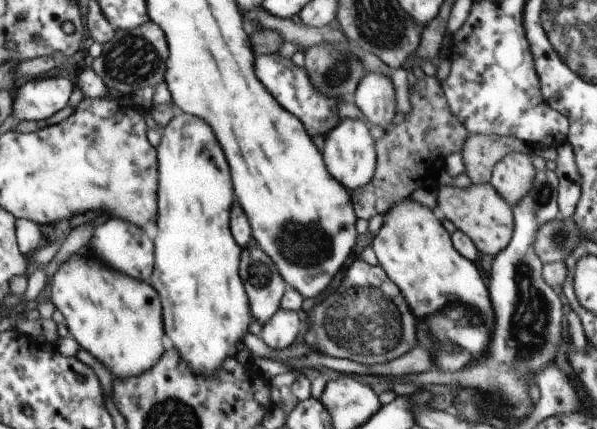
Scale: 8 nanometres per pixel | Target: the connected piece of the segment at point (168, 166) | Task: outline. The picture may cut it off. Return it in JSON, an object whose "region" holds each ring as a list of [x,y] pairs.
{"region":[[[189,113],[179,114],[178,116],[174,116],[172,121],[169,121],[163,130],[163,135],[161,135],[161,141],[156,151],[158,160],[158,215],[155,222],[157,225],[157,234],[153,238],[153,242],[155,242],[155,270],[153,270],[150,280],[153,288],[161,296],[165,334],[171,338],[174,347],[182,356],[182,359],[187,361],[188,367],[191,367],[191,370],[196,375],[212,375],[227,357],[236,354],[235,346],[238,342],[242,342],[244,334],[248,332],[247,328],[249,328],[249,324],[253,321],[248,296],[240,275],[243,248],[241,248],[240,244],[237,244],[230,229],[230,210],[236,200],[230,168],[213,129],[206,122],[202,122],[198,116]]]}

